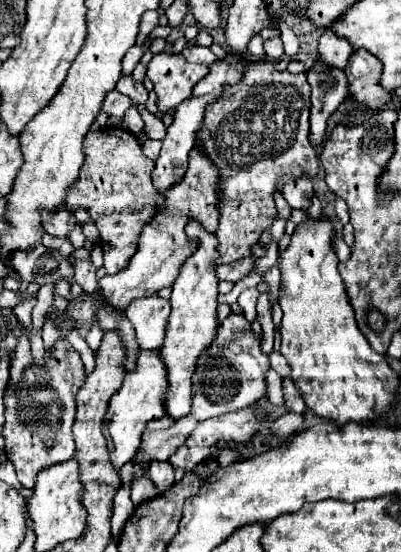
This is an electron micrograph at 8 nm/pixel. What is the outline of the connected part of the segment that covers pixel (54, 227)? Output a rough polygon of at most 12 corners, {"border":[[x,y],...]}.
{"border":[[63,204],[41,212],[49,234],[67,236],[75,226],[73,212]]}

